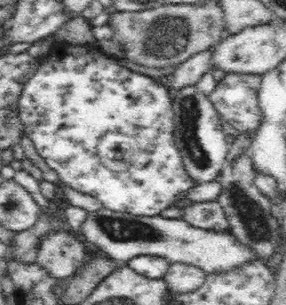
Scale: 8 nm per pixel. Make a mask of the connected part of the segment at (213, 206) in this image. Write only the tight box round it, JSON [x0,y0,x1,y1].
[181,200,230,230]

